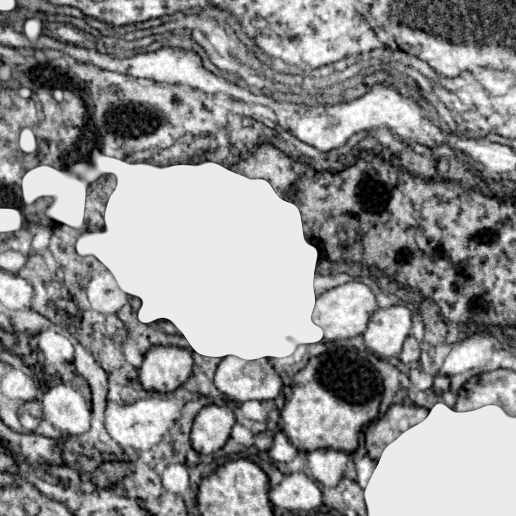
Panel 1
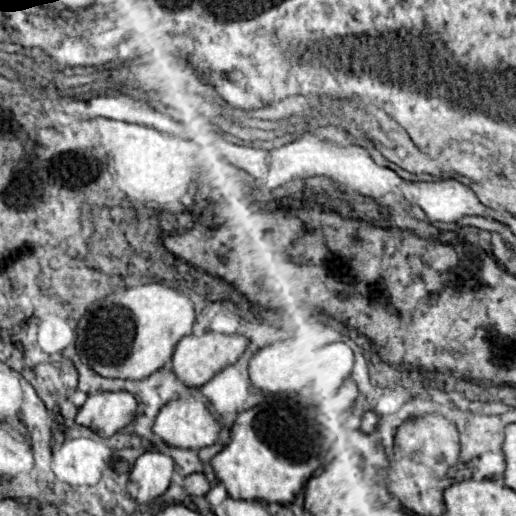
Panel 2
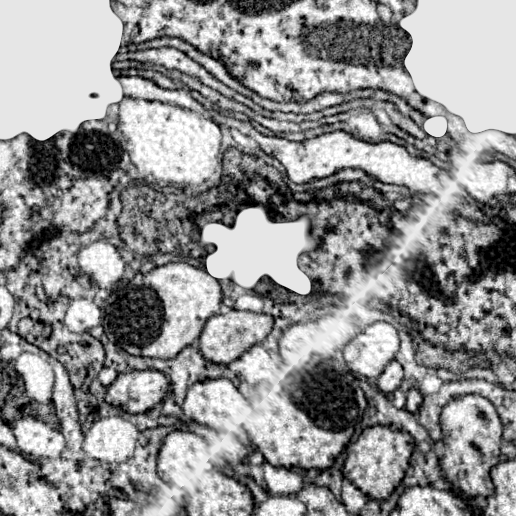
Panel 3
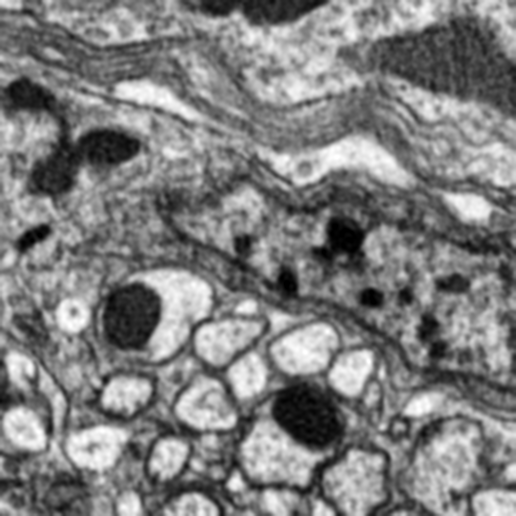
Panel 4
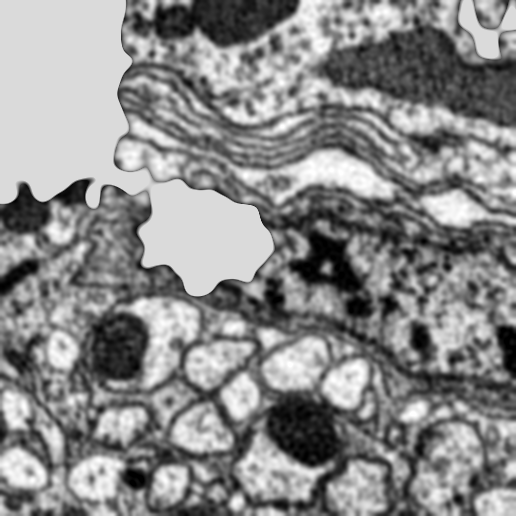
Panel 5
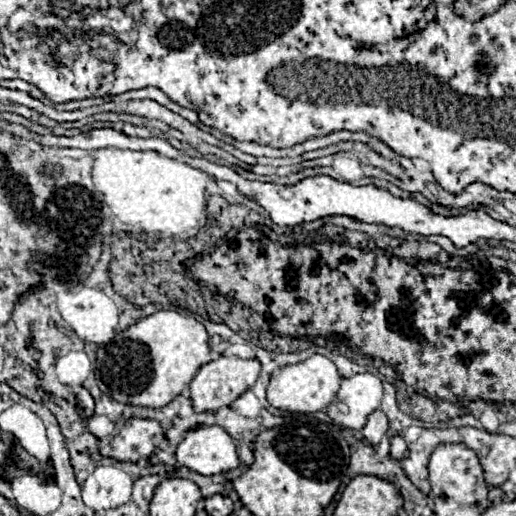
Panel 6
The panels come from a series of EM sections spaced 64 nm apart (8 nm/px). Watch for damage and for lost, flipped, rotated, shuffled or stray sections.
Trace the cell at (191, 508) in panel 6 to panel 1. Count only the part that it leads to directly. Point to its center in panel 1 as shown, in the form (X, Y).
(211, 428)

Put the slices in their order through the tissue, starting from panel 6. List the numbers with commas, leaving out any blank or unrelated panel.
6, 3, 2, 5, 4, 1

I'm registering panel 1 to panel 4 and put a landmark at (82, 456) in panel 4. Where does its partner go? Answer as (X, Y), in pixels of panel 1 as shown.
(126, 434)

